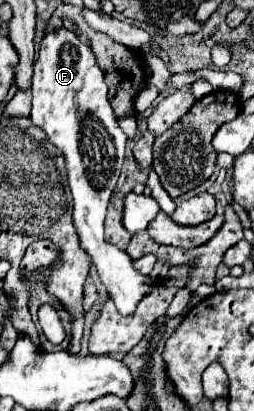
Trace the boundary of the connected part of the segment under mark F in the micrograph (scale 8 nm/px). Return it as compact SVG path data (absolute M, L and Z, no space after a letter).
M58 29L44 35L38 59L34 61L30 119L64 155L68 185L74 199L72 219L82 249L94 263L116 309L122 315L132 315L142 295L152 289L154 281L132 267L128 253L104 241L106 207L124 165L124 145L128 137L112 113L102 69L98 67L92 49L84 45L76 33Z

